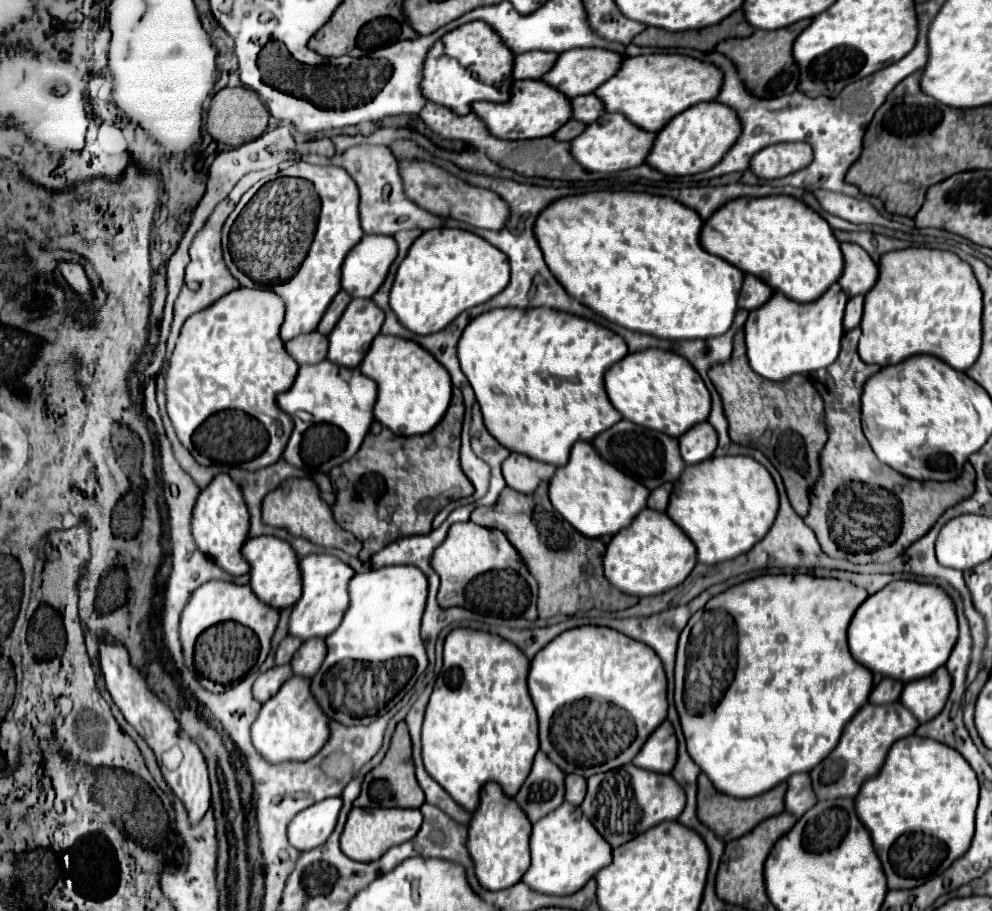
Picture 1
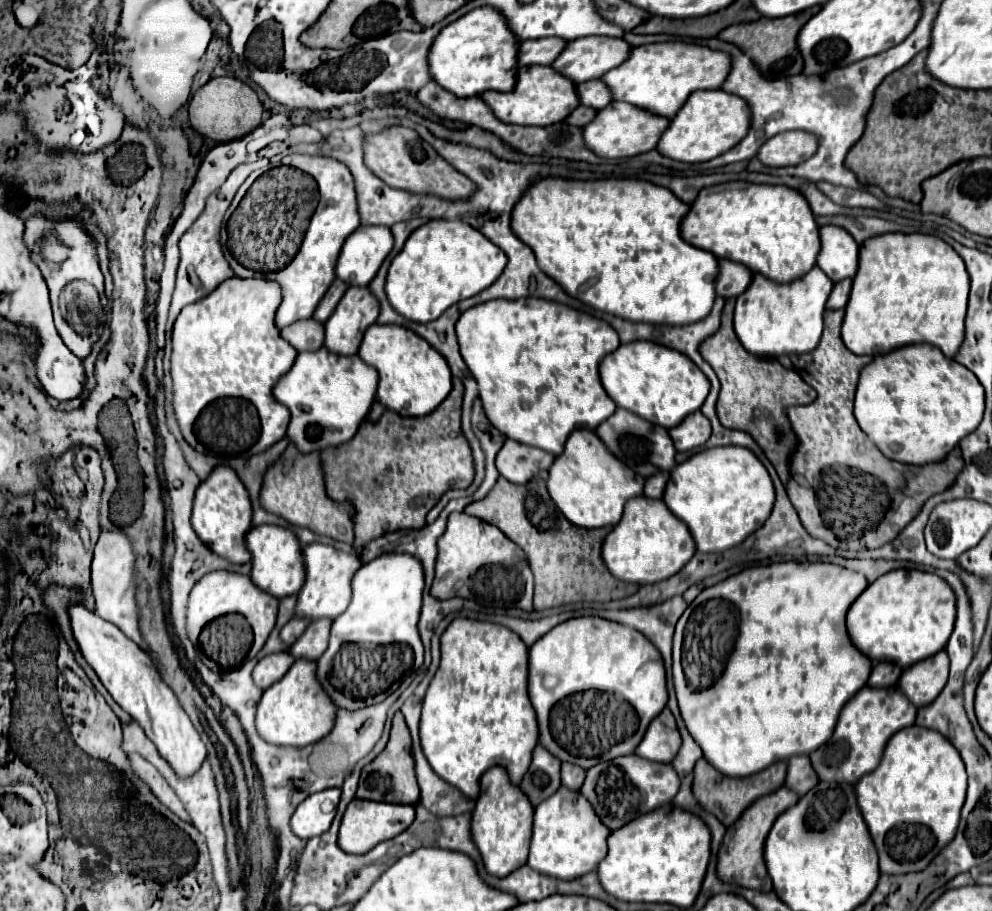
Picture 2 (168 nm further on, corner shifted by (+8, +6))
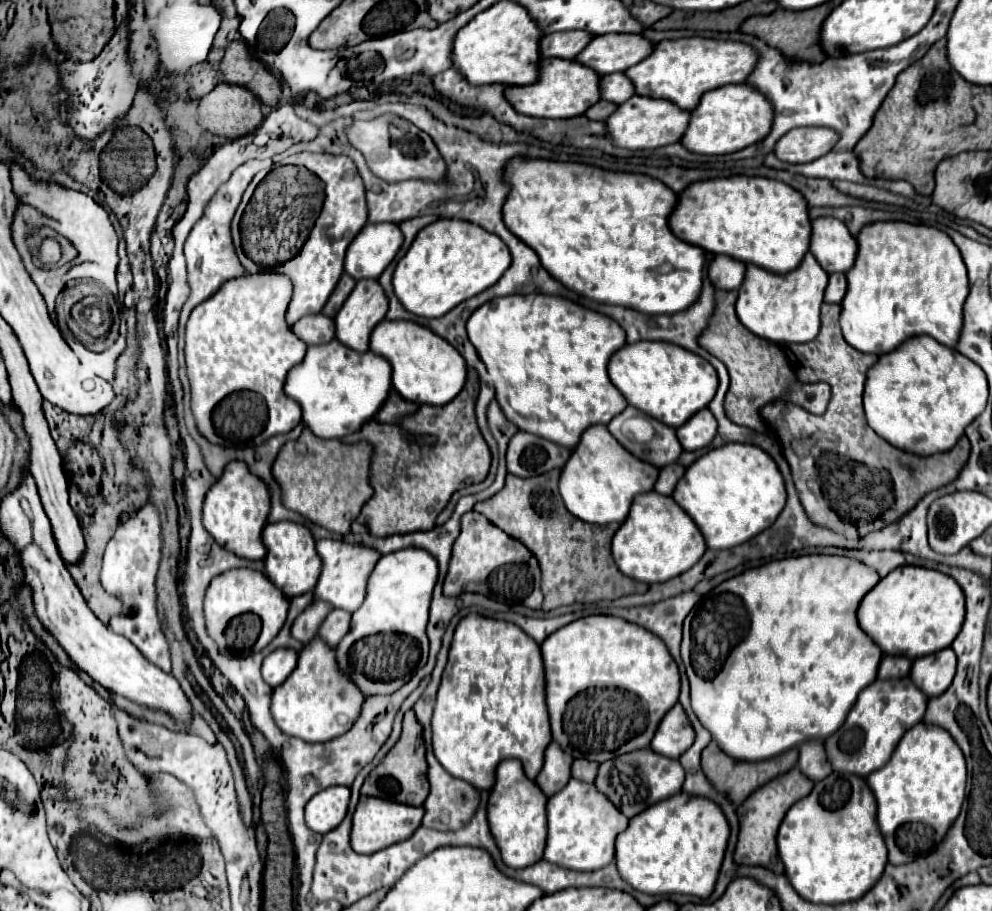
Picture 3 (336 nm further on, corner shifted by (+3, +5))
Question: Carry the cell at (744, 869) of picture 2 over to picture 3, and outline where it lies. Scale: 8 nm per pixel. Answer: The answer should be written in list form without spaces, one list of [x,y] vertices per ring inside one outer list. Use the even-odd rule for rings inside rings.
[[[795,767],[789,773],[763,785],[753,795],[749,795],[743,801],[743,805],[737,809],[739,839],[737,839],[737,847],[735,847],[735,855],[733,855],[735,865],[757,865],[757,867],[773,871],[775,875],[781,875],[783,865],[777,855],[777,843],[775,843],[777,829],[779,829],[785,813],[789,811],[789,807],[793,803],[797,803],[799,799],[807,797],[811,793],[811,789],[813,789],[813,783],[805,775],[801,775],[801,771]]]

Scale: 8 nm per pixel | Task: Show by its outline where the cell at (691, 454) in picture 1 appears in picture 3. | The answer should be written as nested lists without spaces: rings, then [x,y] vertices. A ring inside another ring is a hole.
[[[709,409],[697,411],[685,425],[677,429],[677,439],[685,451],[697,451],[707,447],[717,433],[717,421]]]

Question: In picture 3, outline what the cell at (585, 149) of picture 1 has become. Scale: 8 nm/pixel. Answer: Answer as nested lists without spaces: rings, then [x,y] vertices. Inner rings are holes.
[[[633,95],[629,101],[621,103],[605,123],[607,123],[607,133],[613,139],[615,147],[639,151],[639,149],[657,149],[663,145],[677,143],[689,125],[689,117],[691,117],[689,111],[677,109],[671,101]]]

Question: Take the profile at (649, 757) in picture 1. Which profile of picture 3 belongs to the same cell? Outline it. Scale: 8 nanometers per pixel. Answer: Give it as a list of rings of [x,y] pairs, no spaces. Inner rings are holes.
[[[677,703],[661,721],[653,741],[651,749],[655,753],[661,753],[663,757],[673,757],[679,759],[689,745],[695,741],[695,731],[683,711],[683,707]]]

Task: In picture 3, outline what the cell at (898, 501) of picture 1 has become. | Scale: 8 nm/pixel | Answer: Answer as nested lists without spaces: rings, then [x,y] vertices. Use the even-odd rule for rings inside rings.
[[[823,303],[821,333],[817,339],[809,345],[783,345],[797,379],[817,379],[831,385],[831,401],[827,411],[823,415],[811,415],[803,407],[773,401],[761,409],[761,415],[781,445],[787,445],[787,441],[811,443],[809,455],[801,461],[801,467],[807,473],[805,479],[817,481],[821,495],[815,495],[811,501],[801,501],[807,517],[815,525],[831,529],[847,539],[859,539],[899,521],[921,501],[921,497],[925,497],[925,493],[955,481],[969,459],[969,439],[961,437],[951,451],[933,457],[919,457],[901,451],[881,439],[867,425],[861,403],[865,375],[867,369],[877,361],[877,355],[865,355],[843,339],[839,315],[841,305]]]

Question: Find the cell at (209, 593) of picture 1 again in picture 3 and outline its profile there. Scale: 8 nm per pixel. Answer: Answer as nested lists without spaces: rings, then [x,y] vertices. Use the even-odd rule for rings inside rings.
[[[229,569],[221,575],[217,575],[205,593],[205,607],[203,607],[203,617],[205,617],[205,629],[209,637],[217,639],[223,635],[229,619],[241,613],[255,613],[263,621],[263,631],[261,631],[261,647],[253,647],[251,653],[259,653],[263,647],[267,647],[273,637],[279,633],[279,629],[285,623],[289,609],[289,599],[265,577],[261,571],[253,569]]]

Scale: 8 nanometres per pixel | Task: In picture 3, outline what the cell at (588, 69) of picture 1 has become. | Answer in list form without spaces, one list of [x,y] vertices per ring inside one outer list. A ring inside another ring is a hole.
[[[599,35],[589,41],[587,49],[579,53],[575,61],[603,77],[633,67],[643,61],[651,49],[653,45],[641,35]]]

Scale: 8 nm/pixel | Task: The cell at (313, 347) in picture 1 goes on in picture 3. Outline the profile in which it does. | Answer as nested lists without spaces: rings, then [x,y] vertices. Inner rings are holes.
[[[323,313],[305,315],[301,317],[301,321],[297,321],[291,327],[291,331],[307,345],[321,345],[321,343],[329,343],[335,337],[335,323]]]

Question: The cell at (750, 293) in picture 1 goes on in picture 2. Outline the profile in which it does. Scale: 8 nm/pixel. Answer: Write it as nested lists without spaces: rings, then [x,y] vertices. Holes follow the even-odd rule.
[[[718,260],[718,276],[716,276],[716,294],[722,298],[740,296],[748,288],[752,280],[752,272],[744,268],[744,264],[736,264],[732,260]]]

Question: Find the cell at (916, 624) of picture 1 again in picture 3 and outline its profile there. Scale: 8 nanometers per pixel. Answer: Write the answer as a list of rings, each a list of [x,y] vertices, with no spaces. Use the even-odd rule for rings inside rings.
[[[897,567],[871,589],[857,611],[861,629],[873,637],[885,655],[903,653],[909,659],[937,653],[953,643],[965,617],[961,587],[949,577],[925,567]]]

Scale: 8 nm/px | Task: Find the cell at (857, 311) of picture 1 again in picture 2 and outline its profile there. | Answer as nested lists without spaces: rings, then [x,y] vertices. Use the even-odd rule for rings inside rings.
[[[840,280],[834,284],[832,288],[832,294],[828,296],[828,304],[826,308],[830,310],[836,310],[836,308],[844,308],[846,302],[848,302],[848,296],[850,296],[850,286],[852,286],[852,280]]]

